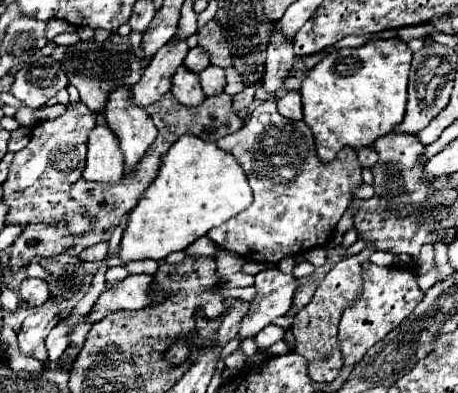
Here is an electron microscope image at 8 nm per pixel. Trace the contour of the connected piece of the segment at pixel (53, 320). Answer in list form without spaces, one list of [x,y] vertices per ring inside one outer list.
[[[49,302],[45,306],[41,306],[41,310],[37,310],[35,314],[27,316],[25,318],[25,328],[21,328],[19,334],[17,334],[21,352],[33,354],[39,360],[47,360],[45,336],[57,324],[59,316],[61,316],[61,308],[59,306],[51,306]]]

